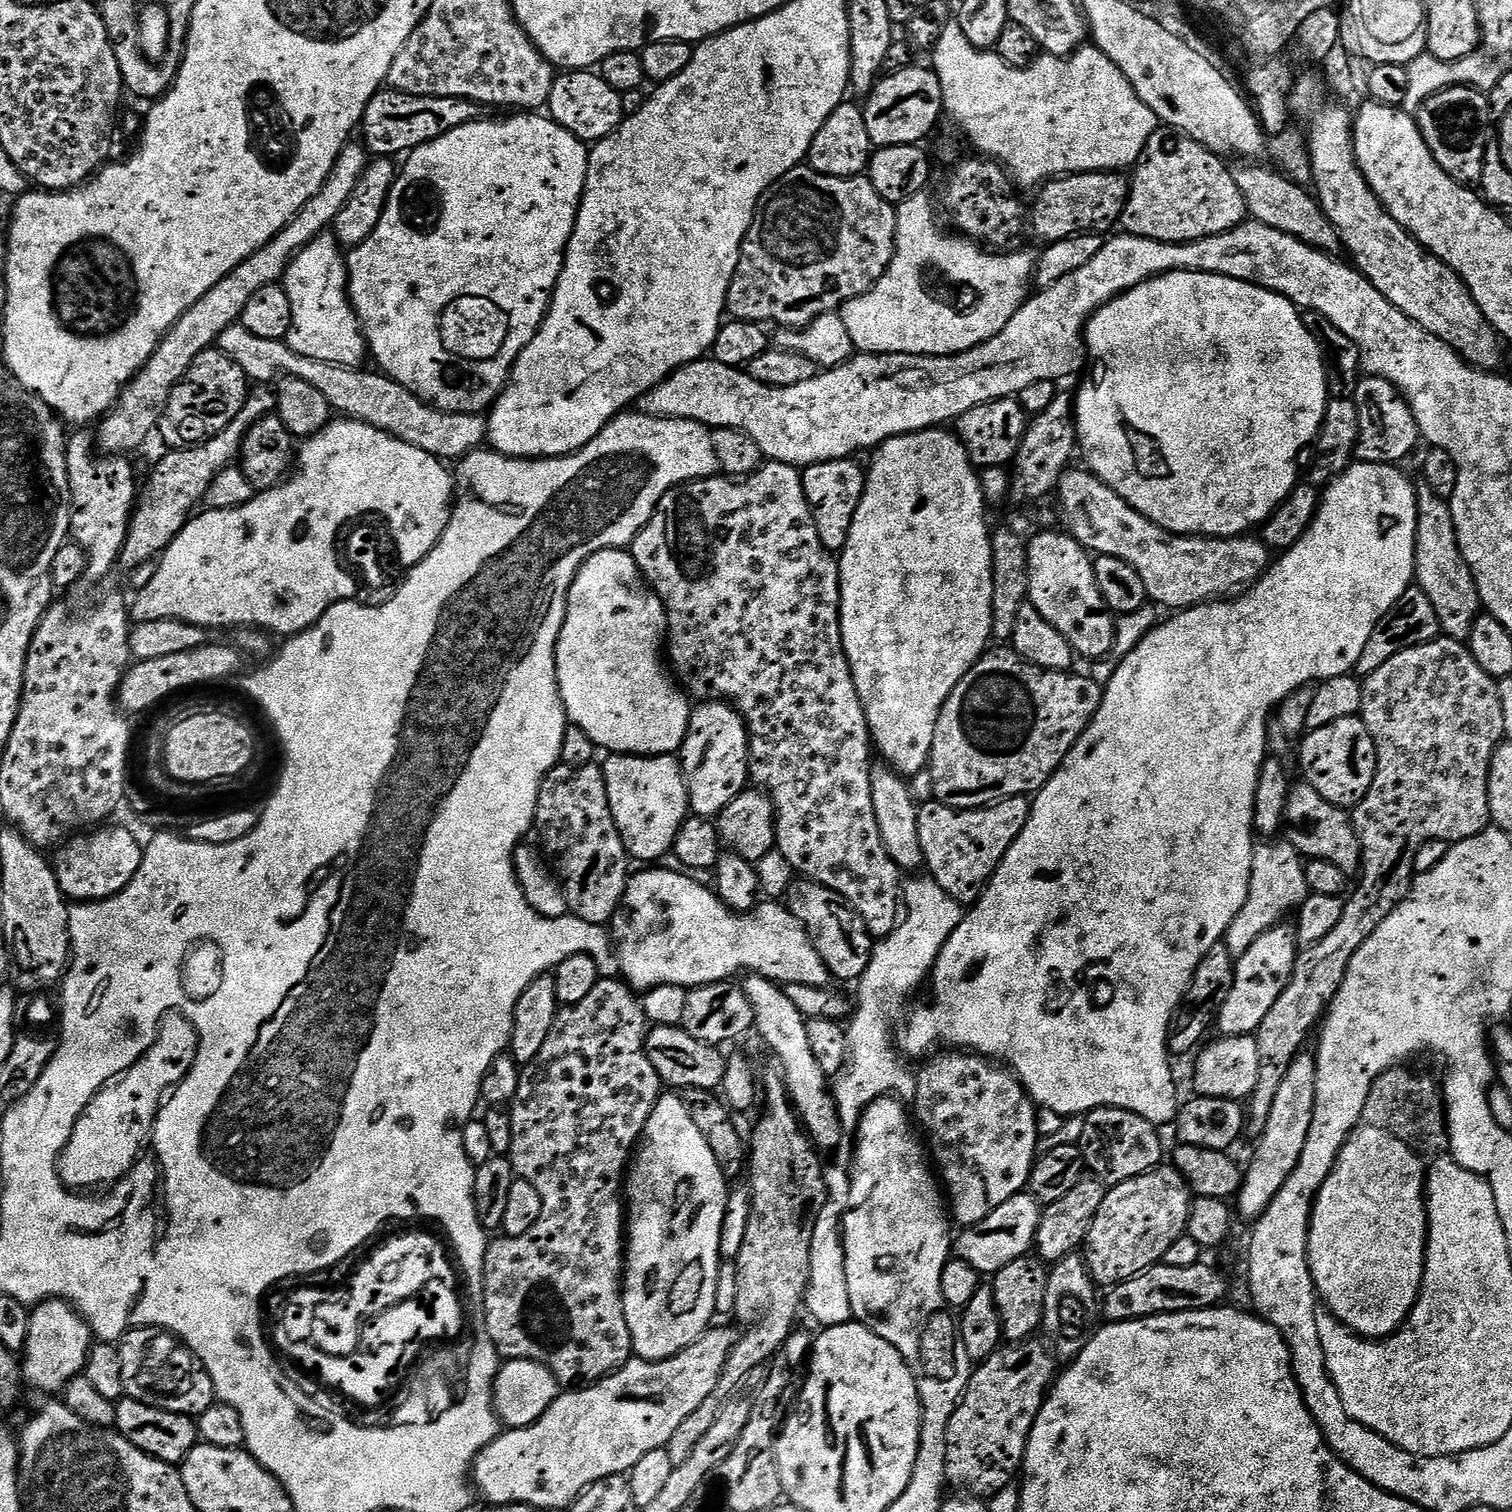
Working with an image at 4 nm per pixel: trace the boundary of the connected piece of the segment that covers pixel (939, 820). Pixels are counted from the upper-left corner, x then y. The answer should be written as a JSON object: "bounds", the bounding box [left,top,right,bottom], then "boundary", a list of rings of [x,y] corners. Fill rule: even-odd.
{"bounds":[918,796,1030,906],"boundary":[[[1009,796],[1006,800],[998,800],[986,808],[951,808],[939,802],[921,803],[918,814],[918,838],[922,842],[922,854],[929,877],[938,886],[963,906],[975,904],[976,899],[988,884],[989,878],[996,872],[1002,862],[1006,850],[1018,838],[1018,834],[1026,826],[1030,811],[1028,796]]]}

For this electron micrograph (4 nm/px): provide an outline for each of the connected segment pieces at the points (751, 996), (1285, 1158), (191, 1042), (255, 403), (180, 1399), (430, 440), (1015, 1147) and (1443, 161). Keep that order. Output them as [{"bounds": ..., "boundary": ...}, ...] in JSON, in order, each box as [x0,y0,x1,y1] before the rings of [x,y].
[{"bounds":[742,974,844,1151],"boundary":[[[750,974],[743,979],[742,987],[754,1009],[755,1029],[757,1033],[760,1032],[778,1060],[776,1062],[787,1082],[788,1095],[797,1112],[797,1119],[807,1132],[809,1139],[819,1149],[835,1151],[843,1141],[841,1138],[844,1138],[844,1131],[840,1125],[828,1077],[818,1064],[810,1047],[807,1019],[773,980]]]},{"bounds":[1238,1050,1316,1218],"boundary":[[[1302,1050],[1294,1058],[1282,1086],[1274,1098],[1274,1107],[1266,1122],[1266,1130],[1255,1141],[1256,1153],[1252,1156],[1244,1172],[1244,1182],[1240,1185],[1238,1201],[1240,1208],[1251,1218],[1259,1218],[1274,1202],[1278,1190],[1286,1186],[1286,1178],[1294,1174],[1298,1158],[1306,1147],[1306,1138],[1310,1134],[1310,1122],[1314,1118],[1314,1094],[1316,1093],[1316,1058],[1311,1051]]]},{"bounds":[57,1014,200,1190],"boundary":[[[180,1014],[165,1016],[156,1041],[143,1058],[129,1072],[107,1084],[86,1106],[60,1153],[57,1177],[72,1190],[96,1190],[99,1184],[111,1186],[133,1171],[149,1143],[162,1101],[195,1066],[199,1050],[200,1038],[187,1019]]]},{"bounds":[119,390,276,570],"boundary":[[[256,390],[245,400],[242,410],[238,410],[238,418],[226,430],[222,430],[214,438],[204,444],[180,446],[168,450],[164,457],[152,468],[148,476],[148,485],[143,485],[134,505],[131,520],[128,522],[128,537],[120,555],[119,567],[131,570],[142,566],[147,560],[156,560],[179,534],[193,515],[196,503],[203,501],[208,488],[216,481],[223,468],[229,467],[239,457],[240,447],[246,434],[263,416],[275,413],[276,397],[271,391]]]},{"bounds":[118,1328,217,1418],"boundary":[[[129,1328],[118,1341],[120,1358],[122,1360],[122,1386],[124,1396],[130,1400],[137,1400],[151,1408],[186,1414],[193,1418],[199,1418],[212,1404],[217,1403],[214,1382],[204,1364],[196,1359],[189,1348],[173,1333],[163,1331],[159,1328]]]},{"bounds":[218,322,488,462],"boundary":[[[238,322],[231,324],[221,334],[218,347],[230,359],[238,362],[238,366],[242,366],[253,385],[268,386],[268,383],[271,385],[283,376],[302,378],[302,382],[314,386],[314,390],[318,390],[337,413],[361,420],[399,440],[410,442],[410,446],[426,450],[426,454],[441,462],[459,461],[460,457],[468,452],[475,452],[488,439],[488,421],[483,415],[474,412],[443,412],[425,400],[419,400],[413,392],[406,390],[406,386],[394,382],[379,371],[364,372],[363,367],[347,368],[299,356],[285,341],[257,338]]]},{"bounds":[914,1050,1038,1228],"boundary":[[[968,1050],[945,1052],[948,1052],[945,1056],[933,1055],[927,1061],[929,1064],[918,1072],[914,1120],[919,1127],[920,1124],[924,1127],[928,1135],[931,1159],[940,1163],[941,1172],[938,1172],[938,1176],[946,1189],[955,1223],[969,1228],[982,1222],[982,1218],[994,1214],[1002,1202],[1021,1195],[1028,1188],[1028,1177],[1038,1159],[1038,1108],[1032,1103],[1015,1072],[1003,1063]]]},{"bounds":[1414,84,1494,186],"boundary":[[[1459,84],[1441,92],[1435,92],[1426,102],[1422,102],[1419,112],[1414,119],[1426,146],[1430,146],[1430,154],[1434,154],[1434,162],[1450,174],[1460,184],[1476,186],[1484,179],[1484,159],[1488,149],[1488,138],[1494,127],[1491,99],[1481,89],[1469,88],[1466,84]]]}]

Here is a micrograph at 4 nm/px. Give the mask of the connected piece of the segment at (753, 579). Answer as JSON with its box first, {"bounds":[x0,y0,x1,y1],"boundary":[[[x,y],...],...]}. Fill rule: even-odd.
{"bounds":[630,462,902,937],"boundary":[[[768,462],[751,476],[743,478],[717,474],[705,480],[677,484],[658,502],[650,522],[632,541],[630,551],[648,586],[659,594],[664,609],[668,611],[666,656],[675,679],[689,697],[697,696],[697,701],[722,700],[731,704],[739,710],[744,725],[748,727],[748,775],[753,785],[766,790],[772,798],[776,811],[775,851],[790,862],[793,873],[842,894],[842,898],[866,922],[873,937],[891,935],[902,920],[902,869],[888,857],[886,846],[882,846],[882,834],[878,834],[874,794],[870,794],[874,745],[872,735],[868,733],[864,707],[854,686],[852,668],[844,653],[840,629],[840,566],[837,557],[828,552],[826,546],[822,546],[822,538],[818,538],[818,526],[814,526],[812,511],[806,502],[801,469],[794,464]]]}

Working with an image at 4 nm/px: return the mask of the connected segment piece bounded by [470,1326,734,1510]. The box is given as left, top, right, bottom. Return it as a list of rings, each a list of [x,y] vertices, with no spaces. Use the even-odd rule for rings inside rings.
[[[709,1327],[708,1331],[702,1333],[690,1346],[686,1346],[686,1350],[680,1351],[678,1354],[668,1359],[662,1360],[646,1360],[637,1356],[633,1356],[619,1368],[618,1371],[612,1372],[611,1375],[605,1376],[603,1379],[596,1381],[591,1385],[587,1385],[581,1389],[568,1390],[557,1396],[554,1403],[550,1406],[550,1410],[546,1410],[546,1414],[542,1414],[542,1418],[538,1418],[538,1422],[534,1422],[525,1428],[509,1428],[501,1431],[496,1439],[491,1440],[478,1455],[476,1455],[476,1463],[472,1465],[470,1473],[471,1479],[474,1481],[475,1487],[485,1496],[488,1504],[529,1504],[538,1510],[544,1508],[564,1508],[569,1509],[573,1503],[594,1482],[602,1478],[623,1475],[627,1473],[628,1485],[630,1486],[630,1494],[634,1498],[637,1509],[642,1510],[649,1504],[654,1502],[666,1481],[670,1479],[673,1466],[670,1462],[670,1454],[667,1445],[674,1436],[674,1432],[678,1430],[682,1422],[686,1420],[690,1414],[694,1414],[694,1410],[698,1410],[698,1406],[702,1406],[702,1402],[706,1402],[706,1398],[712,1396],[712,1392],[718,1386],[721,1376],[725,1375],[724,1368],[734,1356],[734,1336],[732,1340],[732,1332],[728,1328]]]

